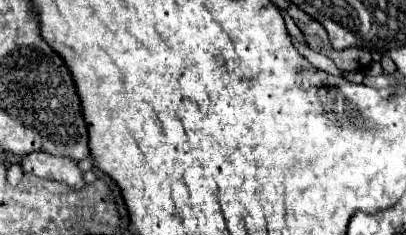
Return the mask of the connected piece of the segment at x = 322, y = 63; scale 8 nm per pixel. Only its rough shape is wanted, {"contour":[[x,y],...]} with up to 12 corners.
{"contour":[[294,39],[294,49],[315,68],[336,76],[342,72],[334,62],[320,52],[309,49],[302,41]]}

